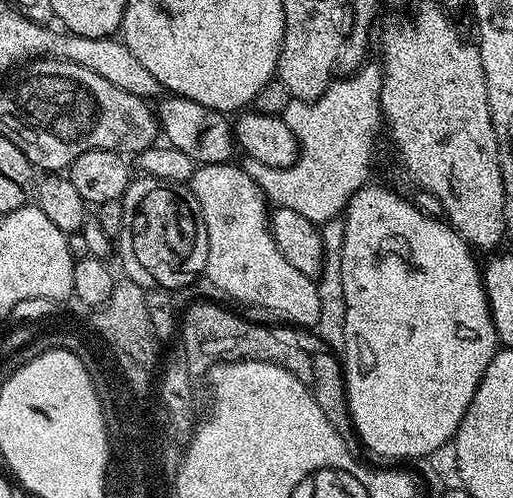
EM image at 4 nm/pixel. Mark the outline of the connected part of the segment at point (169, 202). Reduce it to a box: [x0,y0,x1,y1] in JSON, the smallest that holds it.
[117,175,209,291]

